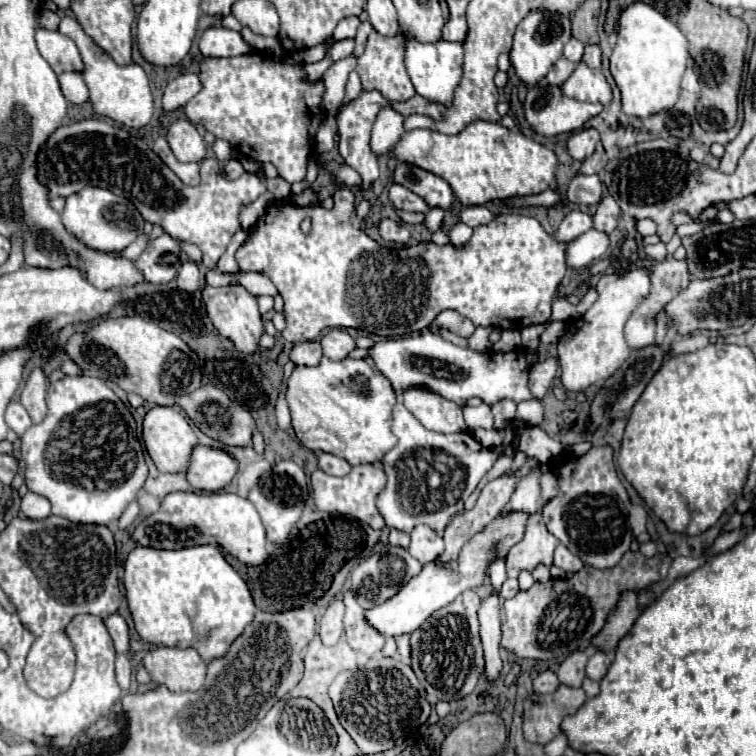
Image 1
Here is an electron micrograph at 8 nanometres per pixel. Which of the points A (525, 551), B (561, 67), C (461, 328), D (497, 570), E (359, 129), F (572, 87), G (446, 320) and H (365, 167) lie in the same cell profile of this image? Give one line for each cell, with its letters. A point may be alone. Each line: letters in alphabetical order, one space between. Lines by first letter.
A
B
C G
D
E H
F

